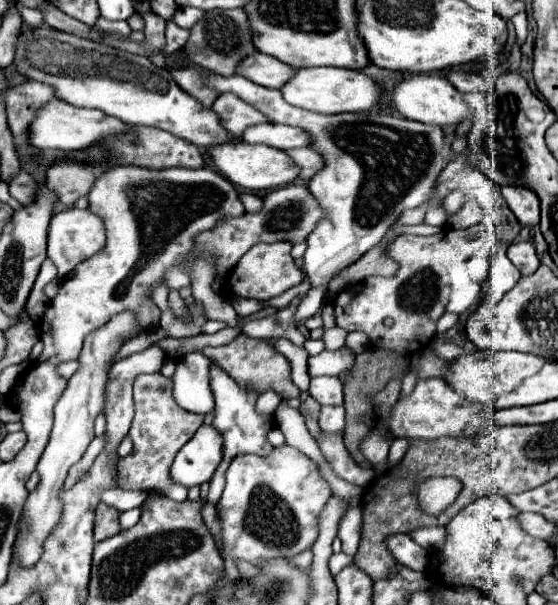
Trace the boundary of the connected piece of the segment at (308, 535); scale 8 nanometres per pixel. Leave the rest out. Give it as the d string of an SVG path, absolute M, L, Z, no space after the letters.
M290 445L276 447L268 457L258 455L238 455L228 471L226 471L226 487L224 495L216 507L218 517L222 521L222 557L226 559L224 567L224 583L232 583L238 579L238 569L234 565L234 559L244 559L252 565L258 565L264 559L270 557L294 557L308 549L316 537L318 537L318 513L322 511L322 505L330 497L328 483L320 477L320 471L312 459L308 459L304 453Z

